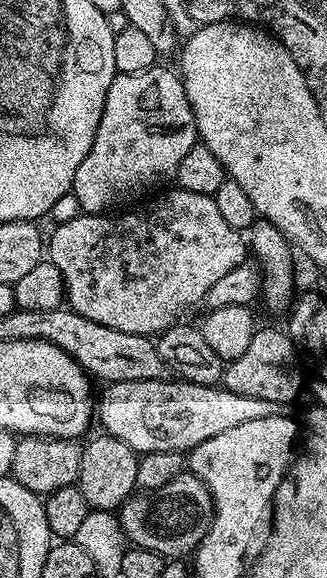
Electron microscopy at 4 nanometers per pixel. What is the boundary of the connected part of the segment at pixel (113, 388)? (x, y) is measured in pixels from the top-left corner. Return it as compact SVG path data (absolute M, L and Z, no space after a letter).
M179 378L163 380L139 380L138 382L108 382L103 385L104 393L99 393L94 404L94 416L101 424L103 431L109 436L126 442L138 454L157 452L158 450L174 450L189 453L192 449L206 442L206 438L214 438L214 434L222 434L234 426L242 426L242 422L254 422L254 418L270 418L285 415L285 405L268 402L263 398L249 398L247 394L234 394L223 386L214 384L195 384Z

